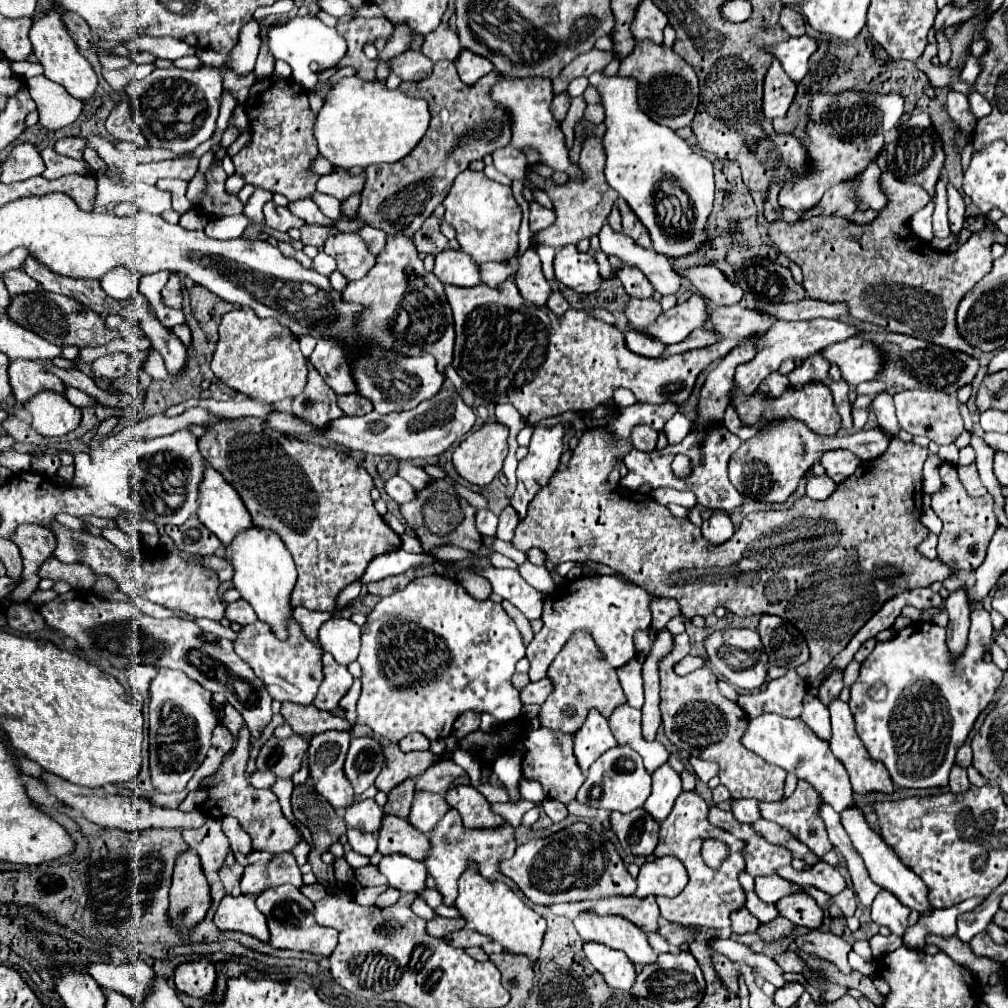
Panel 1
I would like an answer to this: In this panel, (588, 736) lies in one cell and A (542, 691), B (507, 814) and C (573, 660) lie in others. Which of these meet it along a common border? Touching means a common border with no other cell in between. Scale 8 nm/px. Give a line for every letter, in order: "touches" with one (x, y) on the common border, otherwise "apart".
A: apart
B: apart
C: touches (586, 717)

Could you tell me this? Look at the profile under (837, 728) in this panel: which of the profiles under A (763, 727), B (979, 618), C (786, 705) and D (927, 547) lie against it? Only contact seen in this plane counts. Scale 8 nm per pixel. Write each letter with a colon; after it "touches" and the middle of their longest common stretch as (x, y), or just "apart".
A: touches (842, 765)
B: touches (866, 748)
C: apart
D: apart

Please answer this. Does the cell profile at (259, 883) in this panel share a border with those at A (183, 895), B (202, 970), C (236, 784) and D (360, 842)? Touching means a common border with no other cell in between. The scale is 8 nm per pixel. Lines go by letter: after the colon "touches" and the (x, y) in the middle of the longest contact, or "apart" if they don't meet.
A: apart
B: apart
C: touches (280, 852)
D: apart

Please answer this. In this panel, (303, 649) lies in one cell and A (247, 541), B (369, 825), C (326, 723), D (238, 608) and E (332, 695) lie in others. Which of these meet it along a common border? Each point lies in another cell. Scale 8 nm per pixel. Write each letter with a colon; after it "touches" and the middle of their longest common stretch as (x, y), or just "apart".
A: touches (274, 632)
B: apart
C: touches (295, 703)
D: touches (249, 623)
E: touches (322, 680)

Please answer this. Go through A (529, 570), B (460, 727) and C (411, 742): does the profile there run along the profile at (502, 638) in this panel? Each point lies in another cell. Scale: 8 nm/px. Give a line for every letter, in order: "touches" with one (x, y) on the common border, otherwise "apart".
A: apart
B: touches (460, 715)
C: touches (414, 732)

